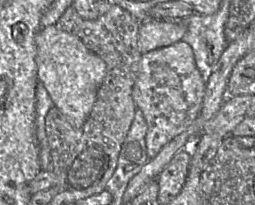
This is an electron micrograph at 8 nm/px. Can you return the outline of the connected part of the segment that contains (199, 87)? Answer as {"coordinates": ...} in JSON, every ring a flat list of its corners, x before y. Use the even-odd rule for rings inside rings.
{"coordinates":[[183,41,142,55,140,71,133,87,133,100,147,123,147,155,155,158,176,136,186,131,198,117,206,90,192,47]]}

